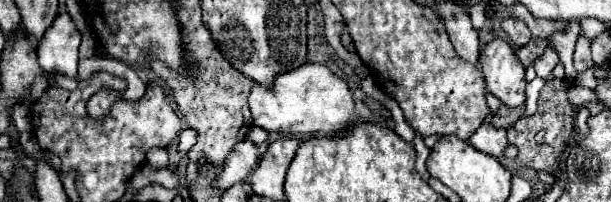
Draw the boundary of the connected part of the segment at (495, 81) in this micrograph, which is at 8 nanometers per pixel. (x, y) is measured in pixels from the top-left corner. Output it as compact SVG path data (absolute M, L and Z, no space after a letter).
M494 39L488 43L480 53L478 63L492 95L496 95L508 107L522 107L526 103L524 67L506 41Z

